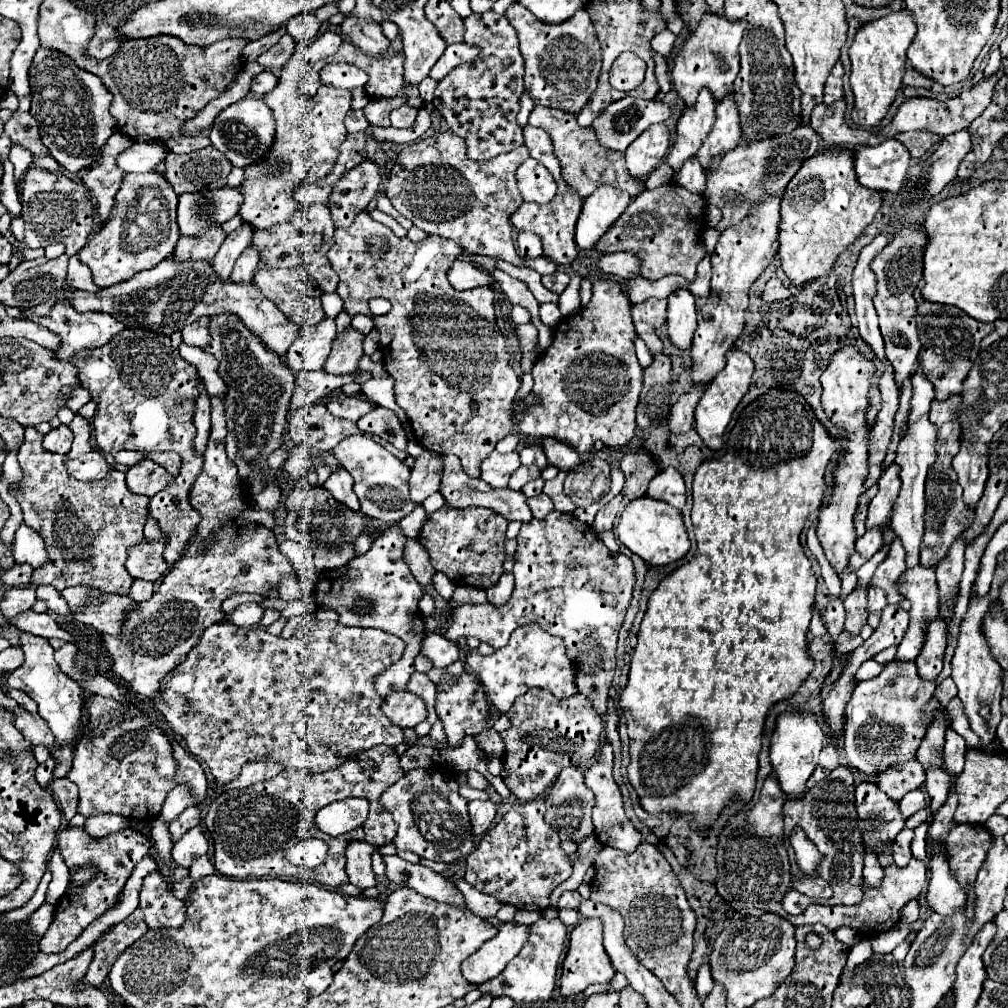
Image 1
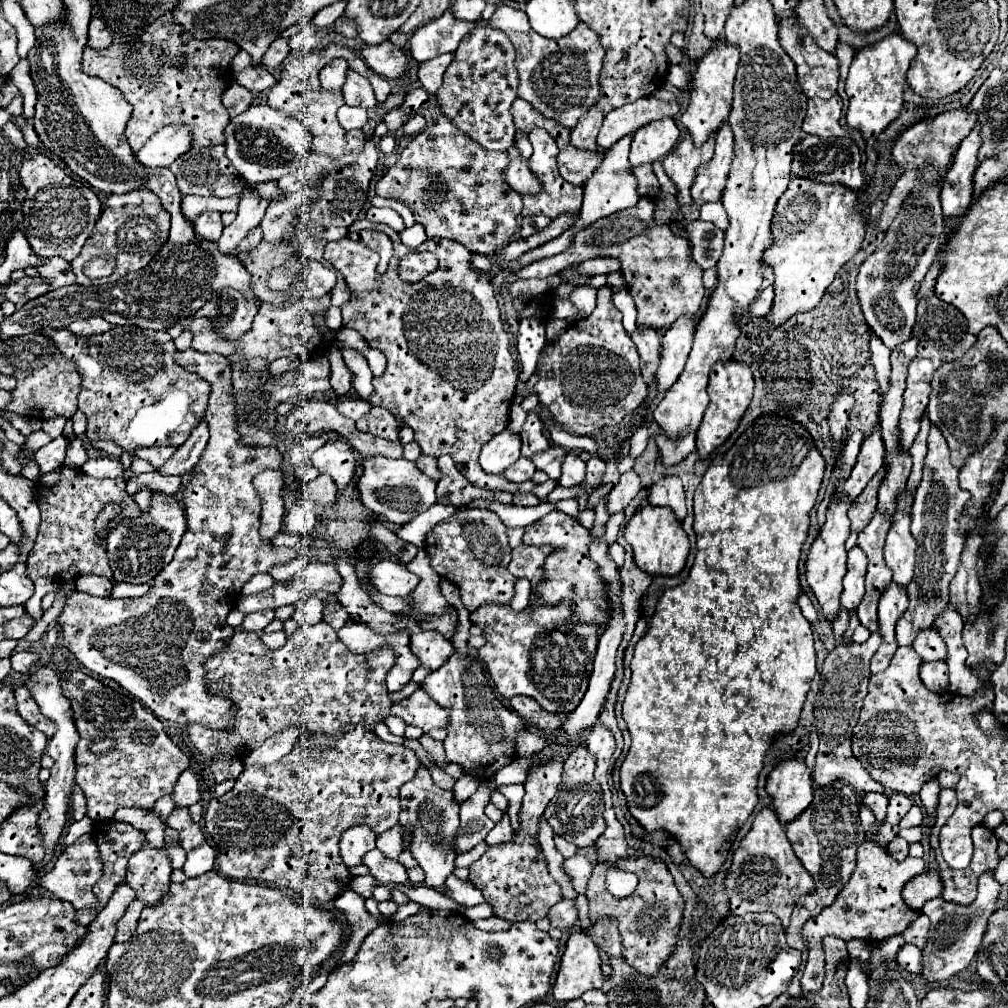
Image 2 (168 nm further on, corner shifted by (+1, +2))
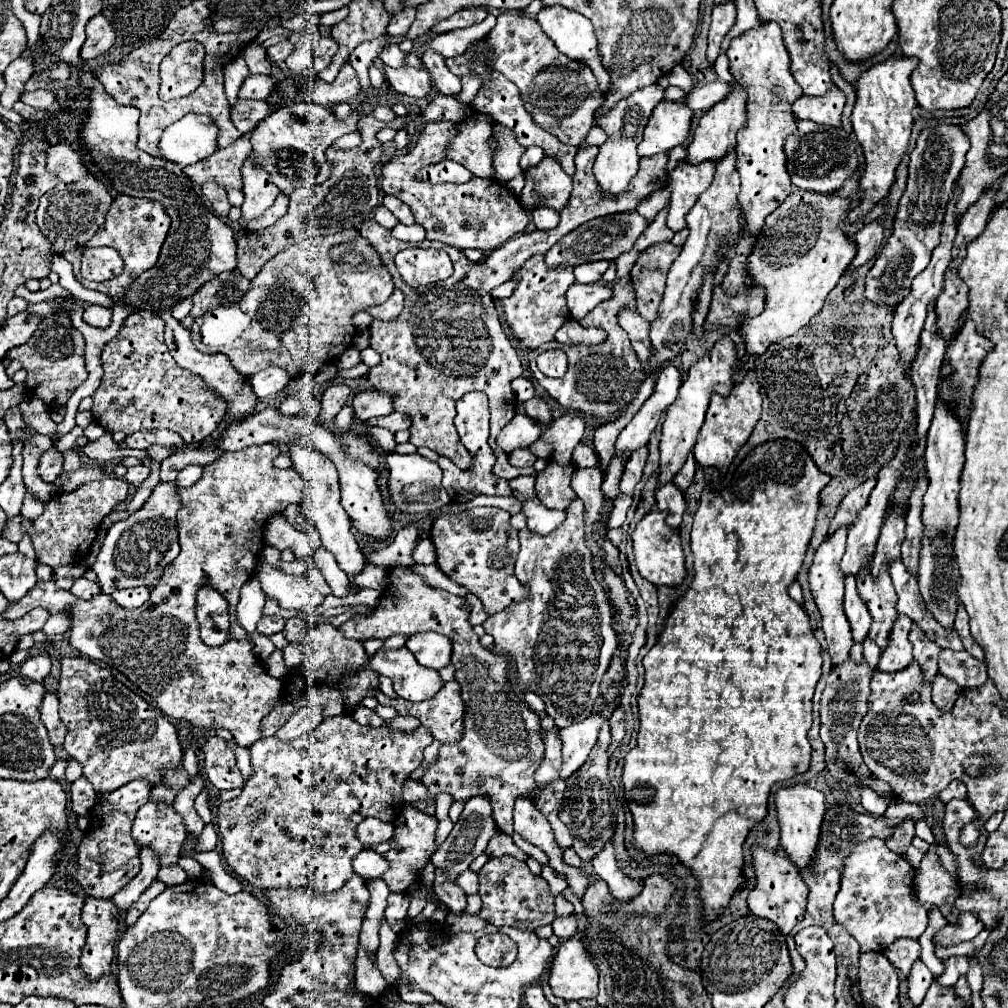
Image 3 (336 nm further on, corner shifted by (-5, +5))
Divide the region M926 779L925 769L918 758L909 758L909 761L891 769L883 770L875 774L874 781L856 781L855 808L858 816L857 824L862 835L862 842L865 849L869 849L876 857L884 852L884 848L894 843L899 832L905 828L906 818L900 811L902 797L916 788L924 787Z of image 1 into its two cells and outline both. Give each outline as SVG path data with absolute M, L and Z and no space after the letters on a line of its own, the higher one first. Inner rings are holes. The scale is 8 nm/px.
M915 757L909 758L906 763L883 770L874 777L875 786L898 803L908 792L924 787L925 779L925 769Z
M858 780L855 808L863 846L878 857L905 828L907 819L900 811L900 803L891 800L875 783Z

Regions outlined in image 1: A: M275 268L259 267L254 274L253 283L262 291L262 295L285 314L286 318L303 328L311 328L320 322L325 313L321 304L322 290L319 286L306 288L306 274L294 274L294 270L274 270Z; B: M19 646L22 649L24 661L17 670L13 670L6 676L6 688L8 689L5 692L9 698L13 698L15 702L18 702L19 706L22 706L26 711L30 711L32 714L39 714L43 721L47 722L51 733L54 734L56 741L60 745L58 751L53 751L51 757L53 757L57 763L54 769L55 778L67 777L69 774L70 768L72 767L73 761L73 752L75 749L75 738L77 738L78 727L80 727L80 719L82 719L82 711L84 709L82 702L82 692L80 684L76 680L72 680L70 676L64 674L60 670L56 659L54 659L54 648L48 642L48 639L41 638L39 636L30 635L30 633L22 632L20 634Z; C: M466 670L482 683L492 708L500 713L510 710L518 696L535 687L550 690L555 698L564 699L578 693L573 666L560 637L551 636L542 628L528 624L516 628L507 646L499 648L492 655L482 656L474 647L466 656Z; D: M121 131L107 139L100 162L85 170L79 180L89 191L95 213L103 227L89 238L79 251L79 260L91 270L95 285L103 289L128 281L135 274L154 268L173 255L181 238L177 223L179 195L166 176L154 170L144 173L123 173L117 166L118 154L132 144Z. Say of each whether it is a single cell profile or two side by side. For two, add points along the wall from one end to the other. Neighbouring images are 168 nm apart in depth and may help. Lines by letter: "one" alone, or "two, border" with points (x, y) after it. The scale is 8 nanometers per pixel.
A: one
B: two, border (8, 689), (16, 688), (25, 691), (37, 703), (38, 713)
C: one
D: two, border (125, 174), (120, 187), (115, 193), (113, 205), (104, 225)

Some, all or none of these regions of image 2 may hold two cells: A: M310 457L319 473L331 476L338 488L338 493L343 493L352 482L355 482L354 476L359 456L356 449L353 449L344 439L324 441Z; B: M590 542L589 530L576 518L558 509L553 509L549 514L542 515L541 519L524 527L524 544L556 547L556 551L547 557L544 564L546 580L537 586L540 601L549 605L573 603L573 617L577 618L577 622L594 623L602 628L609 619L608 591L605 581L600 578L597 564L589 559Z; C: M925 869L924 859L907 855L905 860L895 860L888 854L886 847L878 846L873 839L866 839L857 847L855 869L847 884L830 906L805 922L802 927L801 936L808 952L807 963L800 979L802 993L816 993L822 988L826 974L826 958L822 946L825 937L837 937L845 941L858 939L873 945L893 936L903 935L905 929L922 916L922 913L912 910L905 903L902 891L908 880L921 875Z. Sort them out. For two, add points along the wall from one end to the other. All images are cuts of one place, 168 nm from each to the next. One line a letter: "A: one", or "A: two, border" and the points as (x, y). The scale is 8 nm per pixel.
A: one
B: one
C: one

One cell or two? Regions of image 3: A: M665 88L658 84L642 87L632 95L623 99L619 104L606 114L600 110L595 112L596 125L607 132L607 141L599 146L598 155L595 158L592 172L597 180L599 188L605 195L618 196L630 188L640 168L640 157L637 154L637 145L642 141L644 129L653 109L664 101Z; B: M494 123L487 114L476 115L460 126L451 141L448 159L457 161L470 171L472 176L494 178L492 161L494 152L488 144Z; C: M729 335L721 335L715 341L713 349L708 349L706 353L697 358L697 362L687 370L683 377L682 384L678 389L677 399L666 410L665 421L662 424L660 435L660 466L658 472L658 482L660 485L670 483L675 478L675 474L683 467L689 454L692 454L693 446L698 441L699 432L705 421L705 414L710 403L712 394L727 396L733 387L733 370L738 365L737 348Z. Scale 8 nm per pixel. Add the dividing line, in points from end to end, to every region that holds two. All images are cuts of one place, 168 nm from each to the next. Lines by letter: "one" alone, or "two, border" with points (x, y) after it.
A: one
B: one
C: one

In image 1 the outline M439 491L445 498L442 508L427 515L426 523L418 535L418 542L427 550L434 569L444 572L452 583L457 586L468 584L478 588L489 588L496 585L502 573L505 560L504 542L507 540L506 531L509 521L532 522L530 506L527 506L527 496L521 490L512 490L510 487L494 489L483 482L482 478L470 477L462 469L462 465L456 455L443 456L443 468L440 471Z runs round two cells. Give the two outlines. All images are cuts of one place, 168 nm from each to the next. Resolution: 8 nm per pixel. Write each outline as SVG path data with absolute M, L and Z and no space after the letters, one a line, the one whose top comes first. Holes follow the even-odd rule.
M456 455L443 456L443 468L440 471L439 491L445 498L445 504L454 509L466 507L484 507L495 512L509 521L532 522L530 506L527 506L527 496L521 490L512 490L510 487L494 489L483 482L482 478L470 477L462 469L462 465Z
M444 503L436 512L427 515L426 523L418 535L418 542L427 550L434 569L444 572L457 586L468 584L478 588L496 585L505 560L504 542L509 520L484 507L454 509Z

